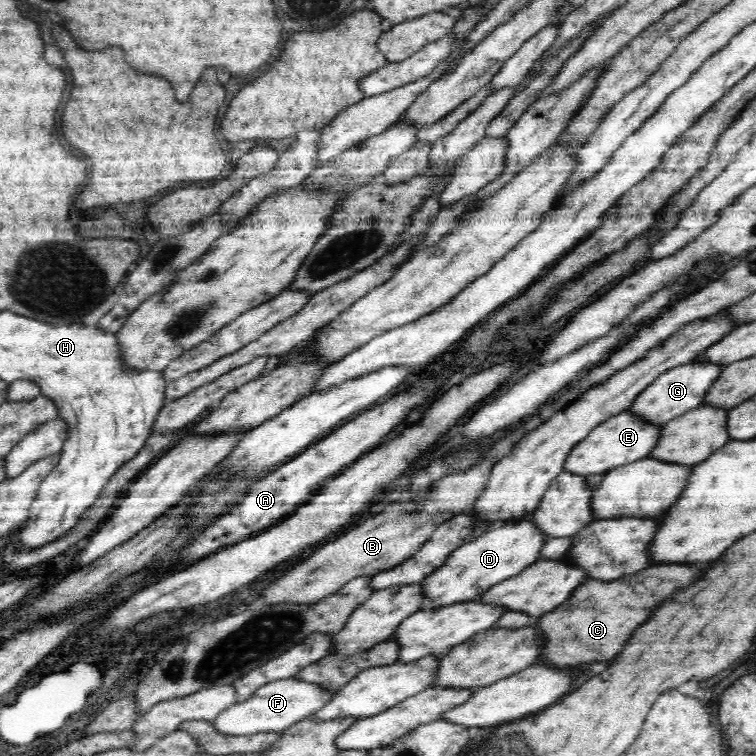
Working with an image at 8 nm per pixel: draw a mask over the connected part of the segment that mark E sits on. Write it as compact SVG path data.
M626 411L612 415L606 422L599 423L578 442L567 454L563 470L580 477L606 473L606 470L634 462L650 454L659 440L660 426L646 423L644 420Z

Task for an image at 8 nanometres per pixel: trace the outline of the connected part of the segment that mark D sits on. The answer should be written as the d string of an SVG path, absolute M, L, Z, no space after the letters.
M530 518L518 519L518 522L498 522L478 538L462 543L458 550L451 552L442 566L421 580L419 586L424 606L441 608L458 602L478 601L483 591L494 586L494 583L517 575L540 560L539 555L546 540L548 537L535 528Z

